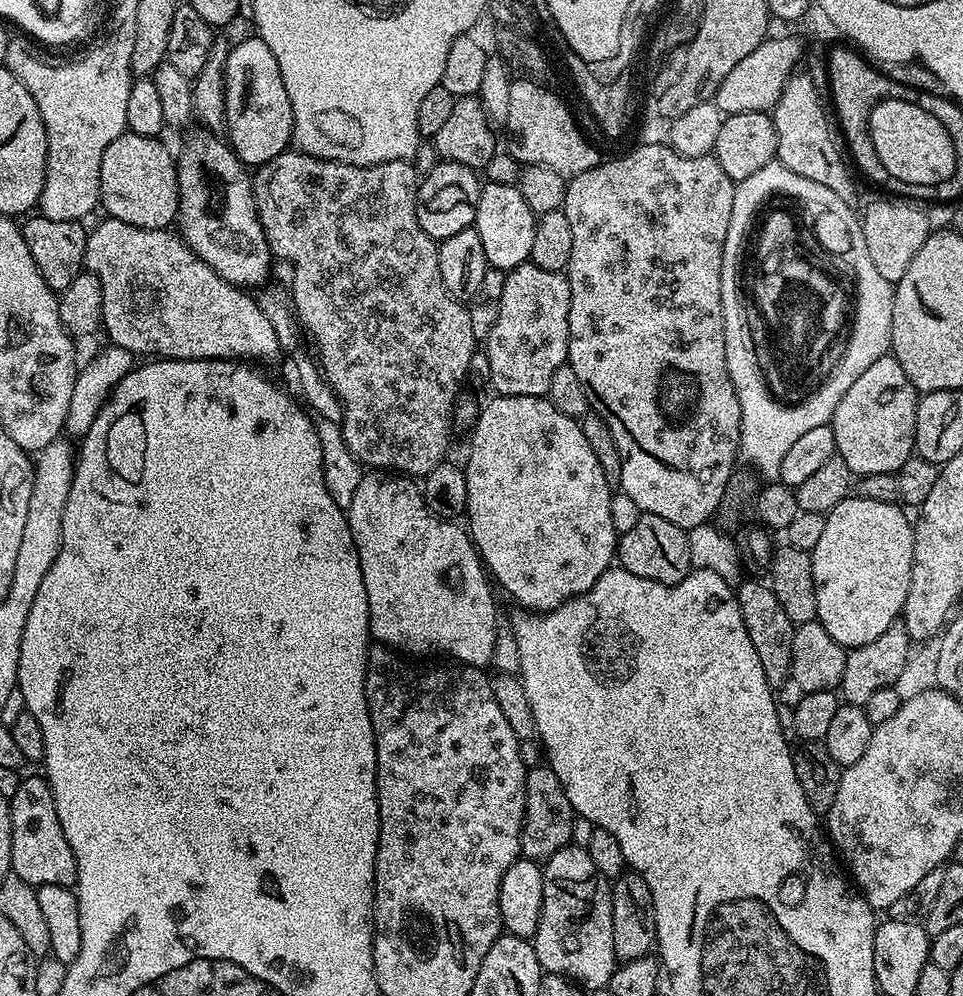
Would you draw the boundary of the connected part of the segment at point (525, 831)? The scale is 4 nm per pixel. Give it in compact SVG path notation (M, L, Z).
M529 768L525 771L524 777L526 806L520 831L520 855L525 860L547 862L554 854L558 854L558 850L572 844L572 831L578 817L570 806L570 798L566 798L566 790L562 790L562 782L558 782L558 774L554 774L552 768Z

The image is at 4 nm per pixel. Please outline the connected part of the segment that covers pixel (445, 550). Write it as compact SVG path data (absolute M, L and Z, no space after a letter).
M384 470L363 473L346 515L362 566L362 582L366 582L371 639L416 658L432 658L424 656L441 652L444 655L441 657L487 669L492 664L498 633L496 600L492 597L493 585L471 535L459 523L432 513L424 501L421 485L415 479L403 474L389 474Z

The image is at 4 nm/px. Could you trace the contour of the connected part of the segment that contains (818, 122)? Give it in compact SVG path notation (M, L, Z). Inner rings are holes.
M794 74L788 79L788 85L782 90L780 101L770 113L778 138L776 155L779 163L794 170L794 174L802 174L802 178L810 178L810 182L818 182L821 186L826 186L826 190L834 190L834 194L838 194L842 202L855 205L856 184L844 165L845 153L839 152L833 145L830 138L830 116L828 119L820 100L821 92L813 90L808 80L801 78L799 74Z

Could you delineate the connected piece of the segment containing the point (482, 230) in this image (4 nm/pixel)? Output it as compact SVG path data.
M490 183L481 187L474 227L478 238L482 238L482 250L486 250L491 267L511 270L519 264L529 263L534 246L536 217L530 206L526 206L526 198L522 198L519 187Z

